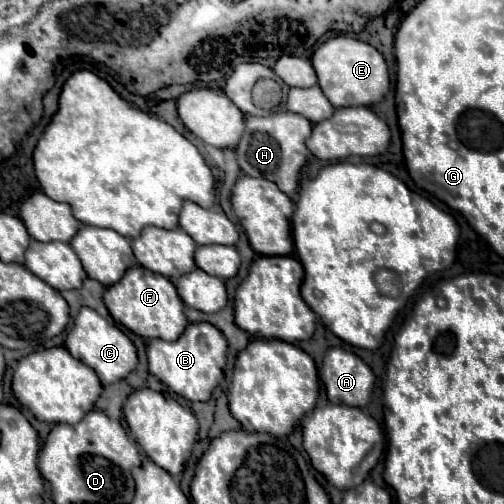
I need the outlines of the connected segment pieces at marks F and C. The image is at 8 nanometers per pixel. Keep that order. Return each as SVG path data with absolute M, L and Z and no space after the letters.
M142 266L128 268L120 282L108 286L104 292L104 304L114 320L122 322L128 330L144 338L176 340L188 324L184 316L184 302L180 300L174 284L166 276L150 272Z
M80 308L78 316L74 318L74 326L68 332L64 344L68 352L80 362L84 362L86 366L90 366L102 382L118 382L126 378L138 364L136 346L132 344L132 340L116 324L108 322L92 308Z

